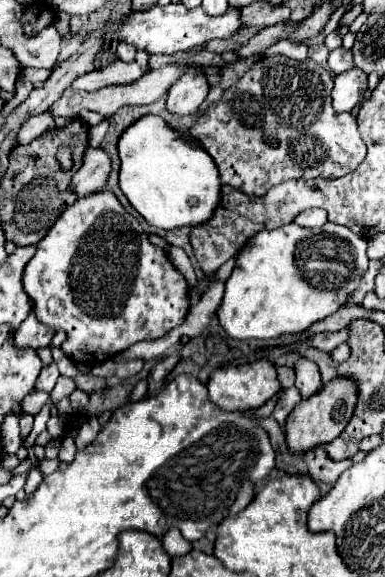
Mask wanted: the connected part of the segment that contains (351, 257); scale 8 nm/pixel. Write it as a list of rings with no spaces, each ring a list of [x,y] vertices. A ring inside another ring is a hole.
[[[295,223],[291,225],[283,225],[279,229],[273,229],[273,231],[261,231],[257,233],[253,239],[251,239],[251,245],[245,247],[239,257],[237,257],[237,265],[231,273],[231,277],[227,279],[225,283],[225,295],[223,295],[223,301],[217,309],[217,317],[219,317],[219,323],[221,327],[225,329],[225,333],[233,339],[261,339],[261,341],[269,341],[269,339],[277,339],[281,335],[287,335],[287,333],[301,333],[301,331],[307,331],[315,321],[321,321],[325,317],[329,317],[331,313],[335,313],[341,305],[345,305],[347,297],[351,291],[355,291],[359,287],[359,279],[361,275],[367,271],[367,239],[363,239],[361,235],[355,235],[351,229],[347,227],[341,227],[341,225],[335,225],[335,223],[325,223],[323,227],[317,227],[317,229],[305,229],[305,227],[299,227]]]

